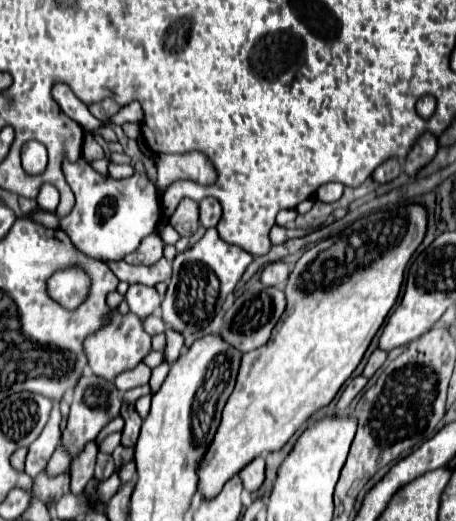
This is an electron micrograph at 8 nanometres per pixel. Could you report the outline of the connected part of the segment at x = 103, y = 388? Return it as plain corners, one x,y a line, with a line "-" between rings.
85,372
85,376
81,376
79,384
75,386
75,392
73,392
73,400
71,400
71,412
69,412
69,420
67,420
67,426
61,434
61,444
63,448
67,450
71,462
83,452
85,444
87,442
95,442
97,434
111,422
119,416
121,412
121,398
119,398
119,390
115,388
113,382
107,382
99,376
93,376
89,372

